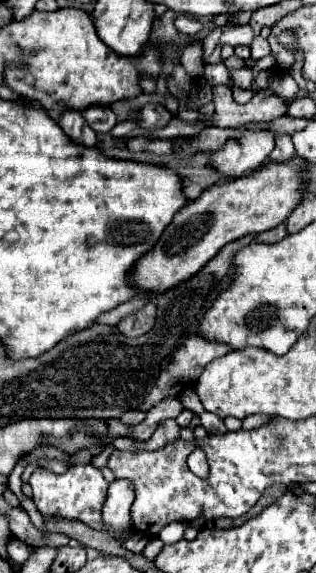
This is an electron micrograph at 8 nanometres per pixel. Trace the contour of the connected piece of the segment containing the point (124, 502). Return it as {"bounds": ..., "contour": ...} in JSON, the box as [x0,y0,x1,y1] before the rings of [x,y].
{"bounds":[102,479,134,543],"contour":[[[118,479],[110,483],[108,497],[102,507],[104,531],[120,543],[126,543],[134,535],[134,525],[130,523],[132,501],[134,501],[134,487],[130,481]]]}

